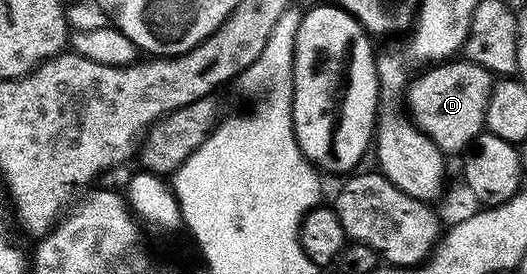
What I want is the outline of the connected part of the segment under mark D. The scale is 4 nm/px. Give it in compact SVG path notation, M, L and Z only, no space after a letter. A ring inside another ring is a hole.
M465 60L439 62L419 74L422 75L415 82L413 79L404 91L410 121L442 149L443 155L461 155L470 149L474 137L486 130L486 109L495 79L480 64Z

